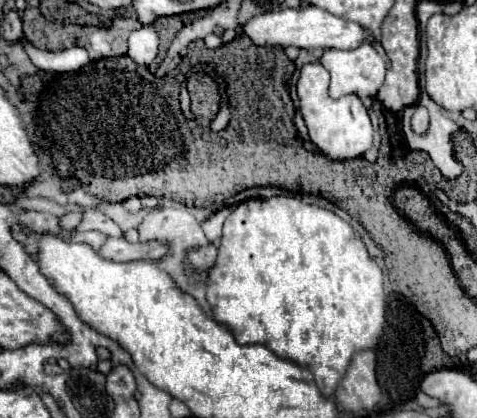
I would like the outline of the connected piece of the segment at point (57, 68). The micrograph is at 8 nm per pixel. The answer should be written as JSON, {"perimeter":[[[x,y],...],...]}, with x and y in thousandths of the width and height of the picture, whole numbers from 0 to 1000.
{"perimeter":[[[44,100],[44,110],[57,120],[65,148],[73,158],[82,158],[86,167],[99,172],[149,172],[149,167],[166,167],[170,158],[178,158],[191,139],[187,124],[178,115],[140,115],[128,124],[94,124],[94,120],[78,120],[69,105],[61,100]]]}

